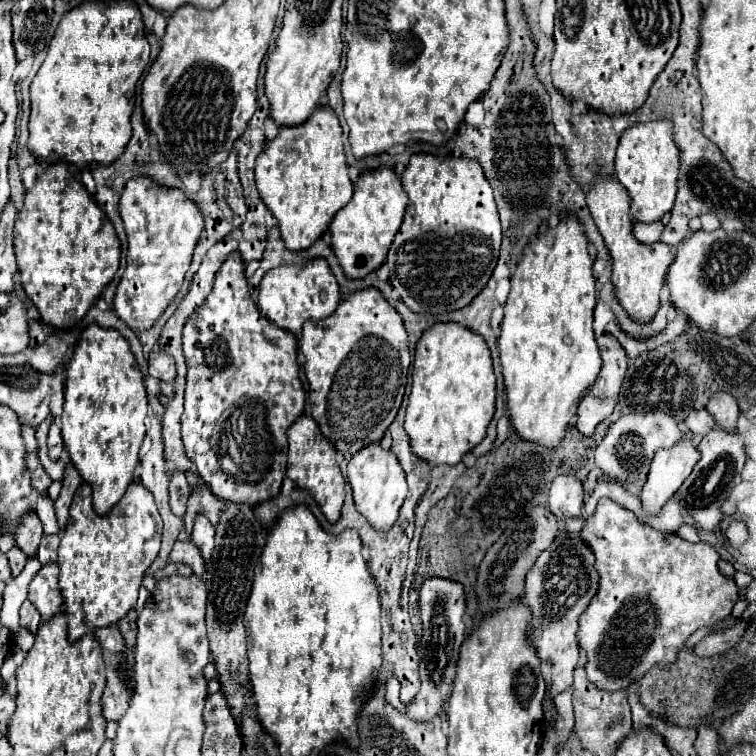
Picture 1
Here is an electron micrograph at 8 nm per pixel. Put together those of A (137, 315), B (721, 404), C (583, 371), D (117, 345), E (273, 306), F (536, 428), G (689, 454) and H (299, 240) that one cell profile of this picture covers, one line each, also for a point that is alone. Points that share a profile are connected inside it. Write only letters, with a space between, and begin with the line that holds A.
A
B
C F
D
E
G
H

